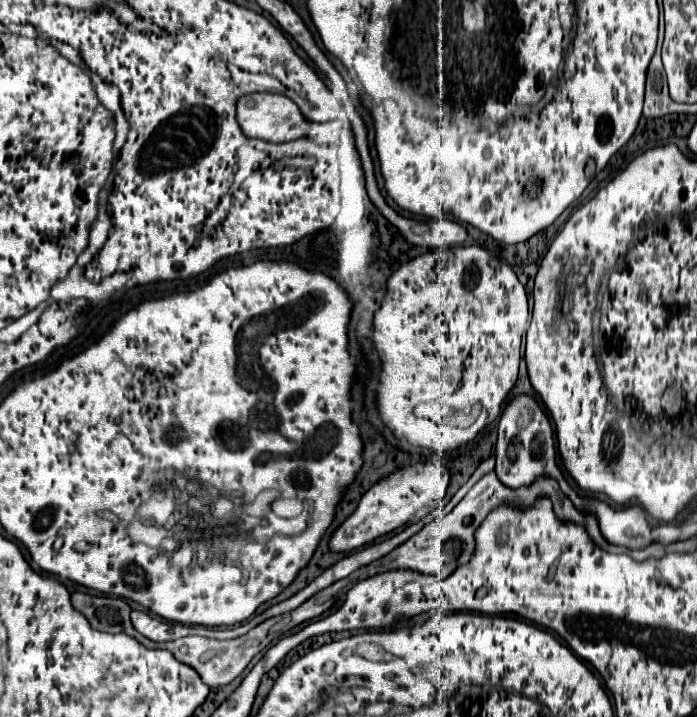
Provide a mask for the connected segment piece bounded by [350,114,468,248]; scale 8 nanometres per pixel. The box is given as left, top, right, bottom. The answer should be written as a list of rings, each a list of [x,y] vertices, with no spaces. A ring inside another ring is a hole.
[[[352,114],[350,122],[352,122],[352,128],[354,128],[356,148],[358,148],[358,152],[360,152],[362,166],[364,166],[364,174],[366,174],[366,190],[368,190],[368,196],[370,196],[370,200],[376,204],[376,208],[384,214],[384,218],[386,218],[388,222],[392,222],[392,224],[394,224],[394,226],[396,226],[396,228],[404,234],[404,238],[406,238],[408,242],[418,244],[418,246],[426,246],[426,248],[442,248],[442,246],[464,244],[464,242],[466,242],[466,238],[468,238],[468,230],[466,230],[462,224],[458,224],[458,222],[454,222],[454,220],[446,220],[446,218],[432,220],[432,222],[420,222],[420,220],[404,218],[404,216],[400,216],[394,208],[390,208],[390,206],[386,204],[386,200],[382,198],[382,194],[380,194],[380,190],[378,190],[378,186],[376,186],[374,162],[372,162],[372,156],[370,156],[370,150],[368,150],[368,132],[366,132],[366,124],[364,124],[364,120],[362,120],[362,116],[360,116],[360,114]]]

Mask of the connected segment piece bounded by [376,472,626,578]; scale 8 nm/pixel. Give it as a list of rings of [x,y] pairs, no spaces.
[[[488,472],[484,478],[480,478],[480,480],[474,484],[474,488],[458,502],[458,506],[456,506],[450,514],[446,514],[446,516],[434,520],[432,524],[424,526],[416,536],[412,536],[408,542],[404,542],[404,544],[398,546],[396,550],[392,550],[392,552],[384,558],[384,564],[382,564],[376,572],[386,572],[386,570],[390,570],[390,568],[410,568],[410,570],[418,570],[418,572],[424,572],[424,574],[434,574],[434,576],[438,576],[438,578],[446,578],[448,574],[452,574],[452,570],[456,570],[458,564],[468,562],[468,558],[470,558],[470,554],[472,554],[472,550],[474,550],[474,536],[472,536],[472,534],[474,534],[474,530],[478,528],[478,524],[488,516],[490,510],[494,510],[494,508],[496,508],[498,504],[502,504],[502,502],[516,502],[516,500],[520,500],[520,504],[522,504],[524,498],[532,498],[532,496],[536,498],[538,494],[548,494],[548,496],[552,498],[554,512],[556,512],[556,516],[558,516],[560,520],[572,520],[572,522],[576,522],[576,524],[584,524],[586,530],[588,530],[588,534],[592,536],[592,540],[594,540],[596,544],[600,544],[604,550],[608,550],[608,552],[618,552],[618,554],[622,554],[622,552],[626,550],[626,546],[614,546],[614,544],[610,544],[610,542],[602,536],[602,532],[600,532],[598,520],[596,520],[592,514],[580,512],[580,510],[570,502],[570,498],[560,492],[560,486],[558,486],[558,482],[556,482],[554,478],[546,478],[546,476],[544,476],[544,478],[536,478],[536,480],[532,482],[532,486],[524,486],[524,488],[512,490],[512,488],[506,488],[506,486],[496,478],[496,472]]]

